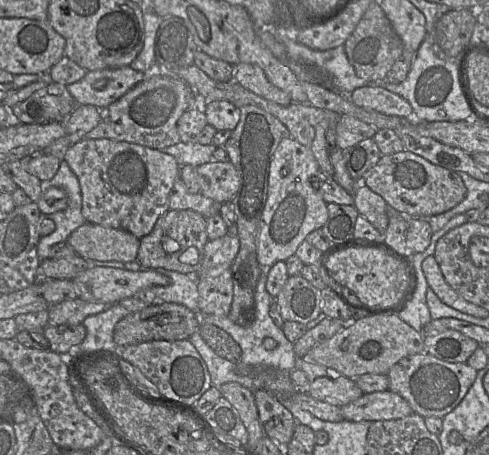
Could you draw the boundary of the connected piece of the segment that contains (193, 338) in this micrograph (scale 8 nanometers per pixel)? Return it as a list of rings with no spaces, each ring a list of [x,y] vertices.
[[[198,331],[194,332],[188,339],[204,360],[212,386],[220,388],[221,385],[227,382],[237,382],[249,389],[264,388],[264,379],[255,379],[252,376],[237,374],[235,363],[218,356],[207,345]]]

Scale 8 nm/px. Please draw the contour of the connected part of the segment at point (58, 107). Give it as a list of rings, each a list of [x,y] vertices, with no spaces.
[[[49,82],[23,102],[11,108],[13,118],[21,123],[41,124],[63,121],[77,104],[66,85]]]

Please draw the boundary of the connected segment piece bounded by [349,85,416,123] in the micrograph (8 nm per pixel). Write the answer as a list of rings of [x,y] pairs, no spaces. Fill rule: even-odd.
[[[367,85],[355,89],[349,96],[357,106],[376,112],[408,118],[411,123],[416,122],[411,104],[402,96],[383,87]]]

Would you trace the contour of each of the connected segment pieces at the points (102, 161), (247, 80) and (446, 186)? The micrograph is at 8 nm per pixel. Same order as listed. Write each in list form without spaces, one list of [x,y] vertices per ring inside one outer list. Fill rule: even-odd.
[[[84,138],[66,151],[63,160],[78,178],[81,212],[86,221],[125,230],[138,239],[151,233],[158,219],[169,210],[169,194],[180,177],[181,166],[172,155],[109,138]]]
[[[242,63],[235,66],[234,80],[243,88],[266,100],[283,106],[293,103],[290,96],[270,83],[263,70],[256,65]]]
[[[407,150],[382,155],[378,163],[366,171],[362,180],[390,207],[412,217],[442,214],[457,206],[467,194],[467,188],[458,172],[435,165]]]

